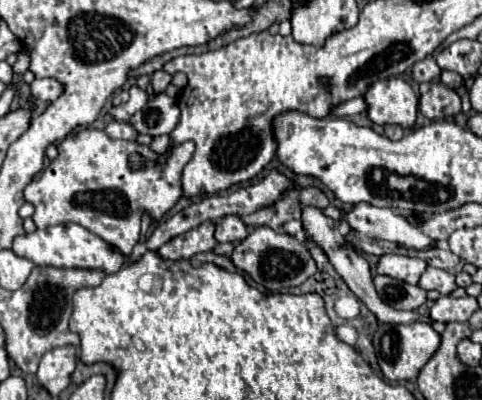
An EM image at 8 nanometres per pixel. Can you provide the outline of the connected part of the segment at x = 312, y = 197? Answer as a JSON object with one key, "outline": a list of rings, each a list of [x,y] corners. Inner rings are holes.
{"outline":[[[302,188],[300,190],[300,204],[312,206],[312,208],[318,208],[318,210],[326,210],[328,198],[318,188]]]}

